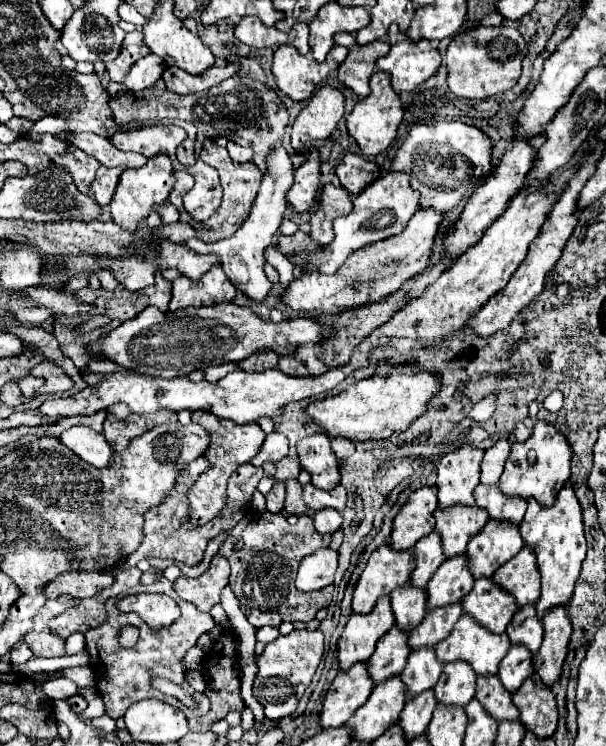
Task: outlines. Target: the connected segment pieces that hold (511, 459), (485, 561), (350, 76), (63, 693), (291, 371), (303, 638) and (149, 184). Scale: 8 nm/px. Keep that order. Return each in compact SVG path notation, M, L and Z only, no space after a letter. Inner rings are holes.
M538 420L532 436L526 442L514 442L512 452L506 460L506 468L500 478L500 486L508 496L534 496L542 506L554 504L554 498L562 484L570 478L570 460L572 460L572 446L568 444L566 436L556 430L552 424Z
M490 518L466 548L474 578L492 576L504 562L514 558L522 546L524 542L518 524L512 524L510 520Z
M346 32L334 36L334 42L340 46L346 46L350 50L348 58L338 68L338 80L344 86L348 86L356 96L360 96L360 98L368 96L370 94L368 80L376 68L376 60L380 56L388 54L388 50L390 50L388 42L376 40L368 46L360 46L360 44L356 44L354 36L350 36Z
M58 678L58 680L48 680L42 684L44 692L48 698L52 700L66 700L70 696L76 696L78 694L78 686L68 680L68 678Z
M280 358L278 360L278 370L288 374L288 376L308 376L308 370L302 362L294 360L294 358Z
M292 630L288 636L278 636L274 642L266 644L262 656L256 660L258 674L254 678L254 698L264 706L266 718L280 720L296 710L320 664L324 652L322 642L324 636L320 630Z
M158 154L154 158L148 160L146 166L142 168L136 168L136 170L124 170L122 176L120 176L120 182L118 182L118 188L112 196L112 202L110 202L110 210L112 210L112 220L126 228L128 232L136 232L138 224L148 218L148 214L152 212L154 206L162 206L166 204L172 188L174 188L174 170L172 170L172 162L166 154Z

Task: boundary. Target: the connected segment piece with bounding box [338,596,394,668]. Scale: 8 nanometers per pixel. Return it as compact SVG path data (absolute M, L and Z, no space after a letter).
M382 596L374 610L368 614L350 614L348 624L338 640L338 662L340 668L350 668L360 660L368 660L374 646L386 630L394 624L394 612L390 606L390 596Z

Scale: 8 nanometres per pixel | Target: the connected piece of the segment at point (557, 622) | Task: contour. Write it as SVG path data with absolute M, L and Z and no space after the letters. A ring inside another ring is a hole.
M554 606L542 618L544 624L544 642L538 650L538 658L534 654L534 670L546 686L552 686L562 672L562 664L566 660L568 642L572 636L572 624L568 616L568 606Z

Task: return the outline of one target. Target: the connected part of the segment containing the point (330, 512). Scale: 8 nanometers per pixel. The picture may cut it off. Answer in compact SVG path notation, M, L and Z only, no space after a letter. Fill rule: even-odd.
M324 508L314 514L314 526L320 534L332 534L342 526L342 514L334 508Z

